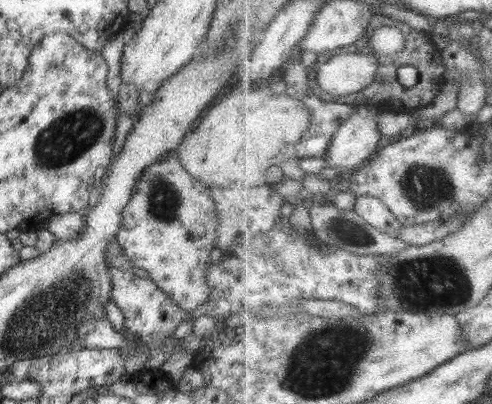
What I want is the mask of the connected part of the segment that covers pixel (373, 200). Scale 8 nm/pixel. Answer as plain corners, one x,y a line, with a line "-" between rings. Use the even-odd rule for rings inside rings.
378,197
357,198
355,212
360,214
371,226
395,237
400,236
400,233
406,228
388,205

